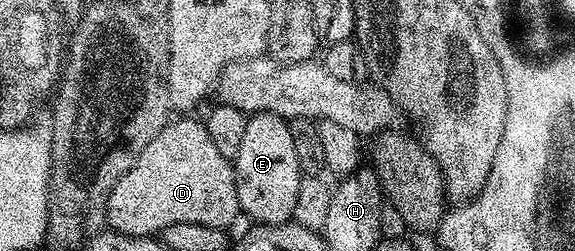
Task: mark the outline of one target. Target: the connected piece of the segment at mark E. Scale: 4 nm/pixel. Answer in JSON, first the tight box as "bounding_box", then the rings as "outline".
{"bounding_box":[232,111,304,224],"outline":[[[270,111],[251,114],[246,120],[244,142],[240,144],[240,153],[232,162],[238,206],[251,216],[255,224],[285,223],[293,216],[296,209],[296,193],[300,193],[300,181],[304,173],[296,161],[296,145],[292,145],[292,133],[287,120],[281,115],[273,115]]]}

